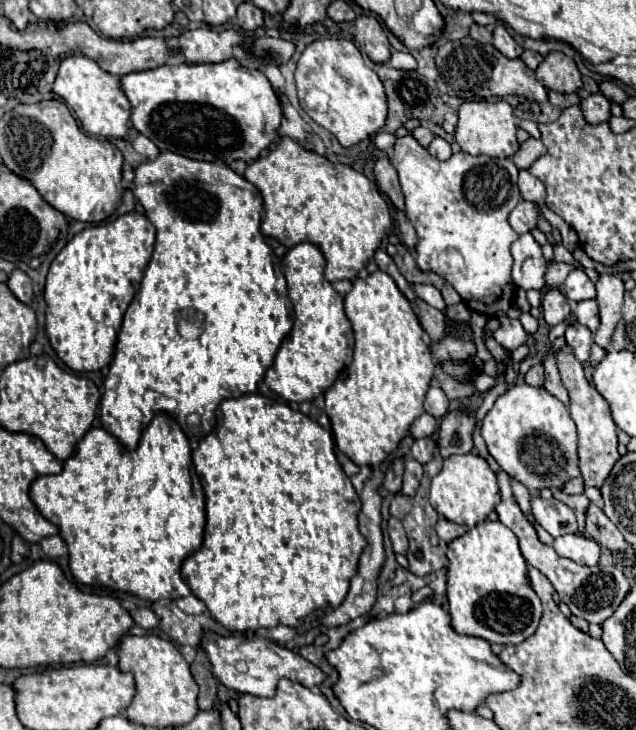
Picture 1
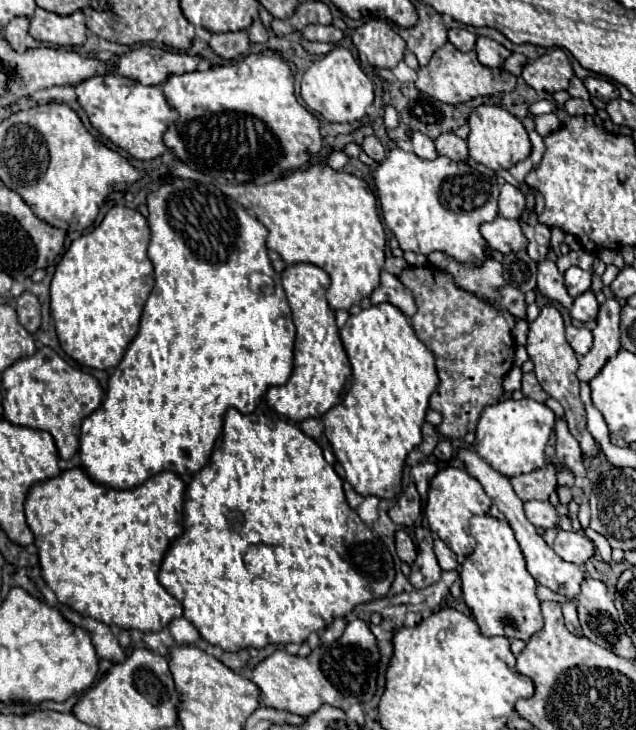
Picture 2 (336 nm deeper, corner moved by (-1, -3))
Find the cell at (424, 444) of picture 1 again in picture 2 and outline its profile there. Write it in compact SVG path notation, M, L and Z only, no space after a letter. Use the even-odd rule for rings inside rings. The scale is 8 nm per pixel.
M418 463L416 467L412 467L412 479L418 487L418 493L420 493L420 499L426 503L428 499L428 487L430 487L430 479L436 475L438 471L438 465L436 463Z

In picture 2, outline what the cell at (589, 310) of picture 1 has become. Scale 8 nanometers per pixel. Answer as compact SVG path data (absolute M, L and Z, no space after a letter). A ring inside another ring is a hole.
M586 291L586 293L582 293L574 299L574 303L570 307L570 315L572 315L572 319L576 319L580 323L586 323L586 321L596 319L598 309L600 309L600 305L598 305L594 293Z

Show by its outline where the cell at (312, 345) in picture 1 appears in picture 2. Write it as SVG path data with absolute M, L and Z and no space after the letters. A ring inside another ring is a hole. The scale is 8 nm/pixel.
M310 263L290 265L282 273L282 287L286 291L292 309L292 321L296 325L294 371L284 385L268 389L266 403L294 423L302 423L306 419L318 419L334 405L340 405L340 401L344 401L346 381L352 375L350 361L346 357L334 321L334 311L326 301L328 285L330 285L328 273Z

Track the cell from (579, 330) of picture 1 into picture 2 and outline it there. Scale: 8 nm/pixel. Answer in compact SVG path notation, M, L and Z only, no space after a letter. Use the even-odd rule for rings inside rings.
M570 325L570 327L566 327L566 339L568 339L570 347L574 349L574 353L578 357L582 357L584 353L590 351L594 337L592 337L592 331L586 329L584 325Z

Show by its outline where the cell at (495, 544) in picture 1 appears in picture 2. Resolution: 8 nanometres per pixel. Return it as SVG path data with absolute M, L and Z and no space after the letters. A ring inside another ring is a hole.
M474 515L470 519L470 535L476 539L474 553L466 557L462 565L462 593L466 605L472 609L476 623L484 635L502 635L508 639L524 639L528 641L534 633L538 633L544 625L540 613L540 601L536 599L536 581L526 569L526 561L518 541L514 539L514 531L506 521L500 521L492 515Z

